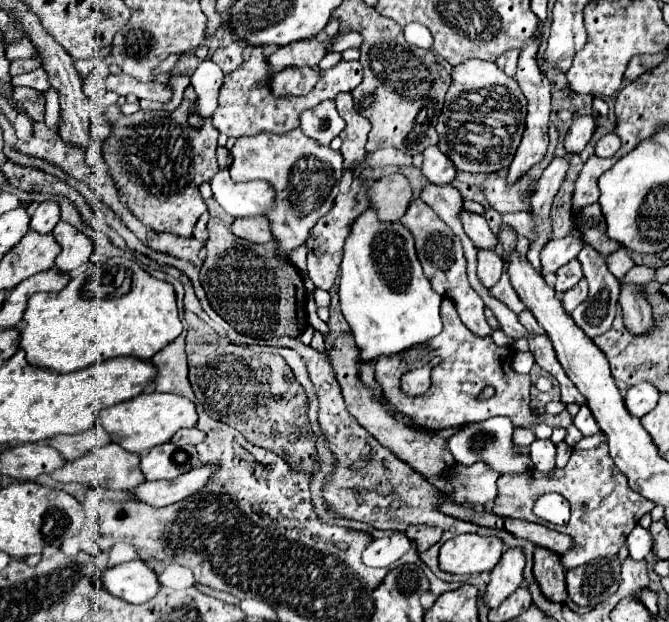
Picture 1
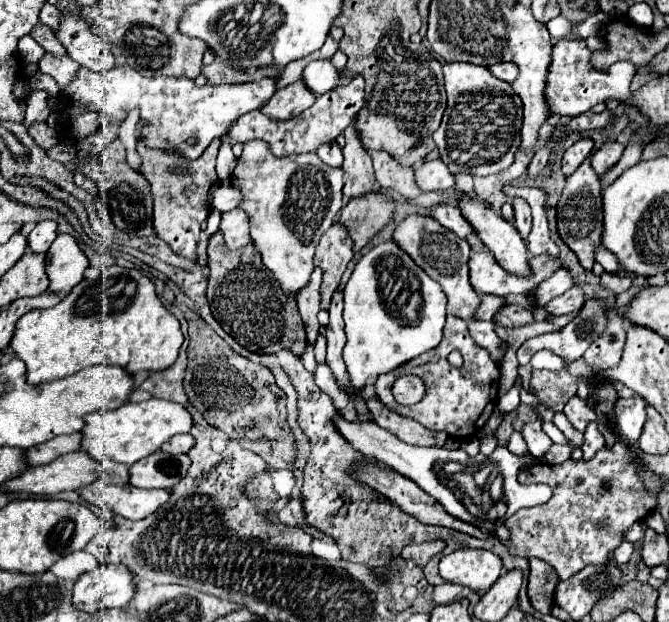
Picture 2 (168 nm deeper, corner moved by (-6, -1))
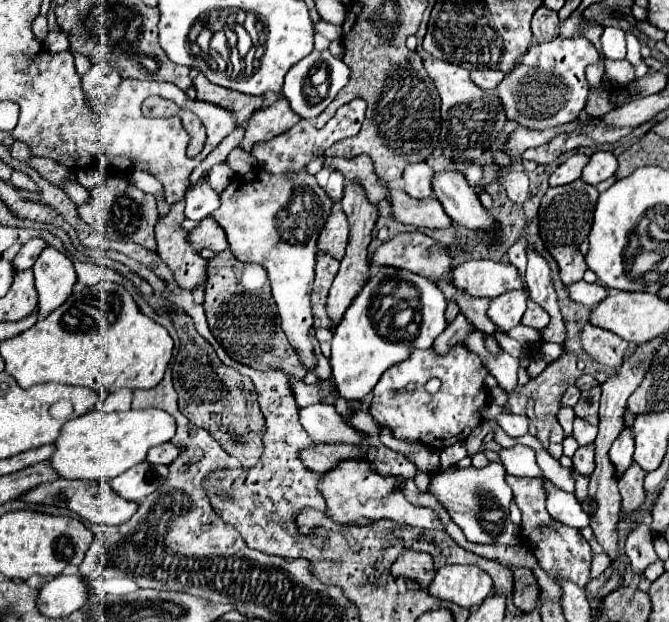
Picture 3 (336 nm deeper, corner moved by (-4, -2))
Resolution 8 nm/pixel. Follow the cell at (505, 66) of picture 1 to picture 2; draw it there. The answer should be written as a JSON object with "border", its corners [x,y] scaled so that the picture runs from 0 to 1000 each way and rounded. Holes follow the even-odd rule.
{"border":[[[740,101],[740,105],[731,105],[731,114],[737,124],[758,133],[767,133],[773,124],[773,108],[767,101]]]}

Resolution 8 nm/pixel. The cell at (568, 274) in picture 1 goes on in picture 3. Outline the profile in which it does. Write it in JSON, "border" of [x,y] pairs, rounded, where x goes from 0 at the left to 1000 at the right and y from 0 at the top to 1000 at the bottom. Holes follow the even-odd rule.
{"border":[[[770,466],[749,473],[746,479],[734,482],[734,492],[728,498],[728,508],[746,524],[746,531],[764,531],[767,524],[779,521],[779,511],[788,498],[791,469],[788,466]]]}

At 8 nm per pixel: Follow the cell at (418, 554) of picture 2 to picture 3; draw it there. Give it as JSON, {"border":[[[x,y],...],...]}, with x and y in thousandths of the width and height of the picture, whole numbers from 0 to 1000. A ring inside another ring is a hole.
{"border":[[[608,884],[605,891],[599,891],[587,913],[584,913],[587,926],[605,926],[605,929],[617,929],[629,936],[629,945],[638,945],[641,936],[647,932],[647,897],[638,887],[620,887],[620,884]]]}

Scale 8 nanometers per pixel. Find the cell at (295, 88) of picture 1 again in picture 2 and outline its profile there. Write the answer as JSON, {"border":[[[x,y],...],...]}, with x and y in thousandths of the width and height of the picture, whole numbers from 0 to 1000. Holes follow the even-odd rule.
{"border":[[[444,130],[426,143],[411,146],[411,153],[399,162],[399,169],[390,175],[402,191],[411,195],[429,195],[435,188],[450,185],[456,175],[462,175],[471,162],[471,153],[456,143],[453,130]]]}

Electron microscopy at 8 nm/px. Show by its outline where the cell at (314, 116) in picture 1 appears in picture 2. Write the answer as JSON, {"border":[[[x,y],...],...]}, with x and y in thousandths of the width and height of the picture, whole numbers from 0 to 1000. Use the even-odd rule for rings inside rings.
{"border":[[[489,230],[489,233],[480,233],[474,240],[474,249],[477,256],[492,265],[492,268],[510,268],[513,265],[513,249],[510,249],[510,240],[504,236],[504,230]]]}

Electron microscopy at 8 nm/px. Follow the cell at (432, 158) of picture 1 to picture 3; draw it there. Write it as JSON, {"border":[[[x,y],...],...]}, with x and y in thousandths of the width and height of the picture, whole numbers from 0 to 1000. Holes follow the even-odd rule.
{"border":[[[626,260],[626,264],[611,264],[602,277],[602,289],[605,289],[605,309],[617,318],[641,318],[647,312],[647,286],[650,273],[638,264],[638,260]]]}

